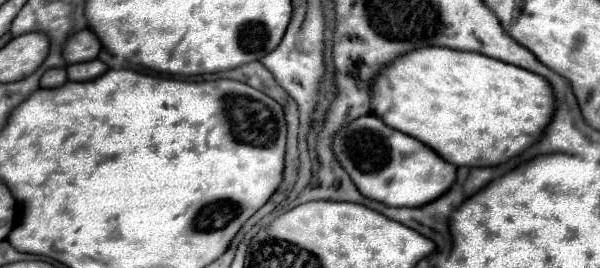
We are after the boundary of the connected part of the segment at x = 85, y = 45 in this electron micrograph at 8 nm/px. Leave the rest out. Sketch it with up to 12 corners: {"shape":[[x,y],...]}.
{"shape":[[81,30],[67,40],[63,56],[69,64],[95,60],[99,38]]}

